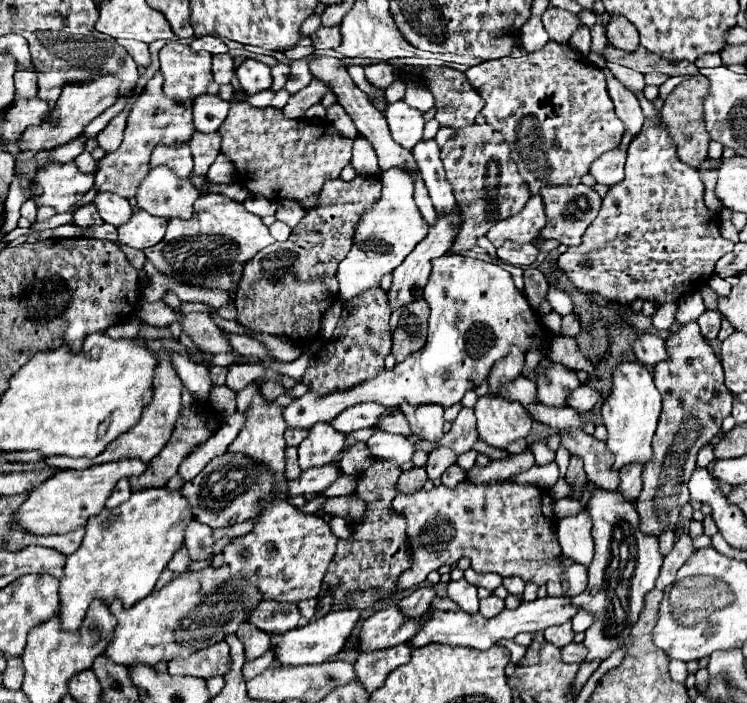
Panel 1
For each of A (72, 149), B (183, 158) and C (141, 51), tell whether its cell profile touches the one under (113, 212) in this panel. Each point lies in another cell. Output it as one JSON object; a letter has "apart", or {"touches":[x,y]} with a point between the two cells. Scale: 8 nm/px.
{"A":"apart","B":"apart","C":"apart"}

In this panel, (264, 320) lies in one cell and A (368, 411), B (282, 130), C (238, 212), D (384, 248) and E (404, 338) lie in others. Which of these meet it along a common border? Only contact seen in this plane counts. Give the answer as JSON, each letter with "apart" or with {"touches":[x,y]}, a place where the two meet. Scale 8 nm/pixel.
{"A":"apart","B":{"touches":[325,183]},"C":{"touches":[252,258]},"D":{"touches":[349,249]},"E":"apart"}

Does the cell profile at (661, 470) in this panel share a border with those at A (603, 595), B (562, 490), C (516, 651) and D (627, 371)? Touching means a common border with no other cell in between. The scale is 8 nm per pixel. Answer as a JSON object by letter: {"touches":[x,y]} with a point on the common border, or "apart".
{"A":{"touches":[638,523]},"B":"apart","C":"apart","D":{"touches":[658,418]}}

